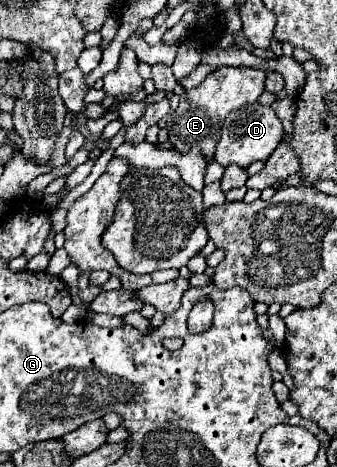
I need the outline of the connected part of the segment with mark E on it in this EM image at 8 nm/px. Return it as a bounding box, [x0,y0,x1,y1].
[166,66,266,162]

